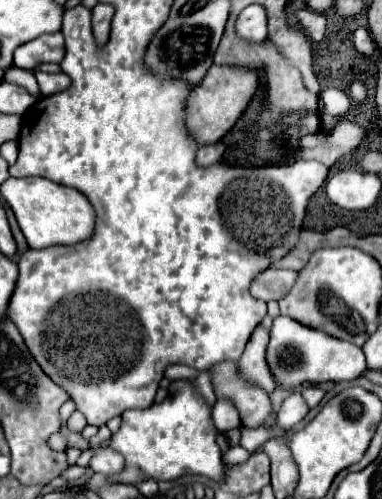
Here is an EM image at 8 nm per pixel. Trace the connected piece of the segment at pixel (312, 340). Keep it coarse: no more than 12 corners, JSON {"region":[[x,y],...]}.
{"region":[[274,318],[266,362],[284,390],[352,382],[362,348]]}

